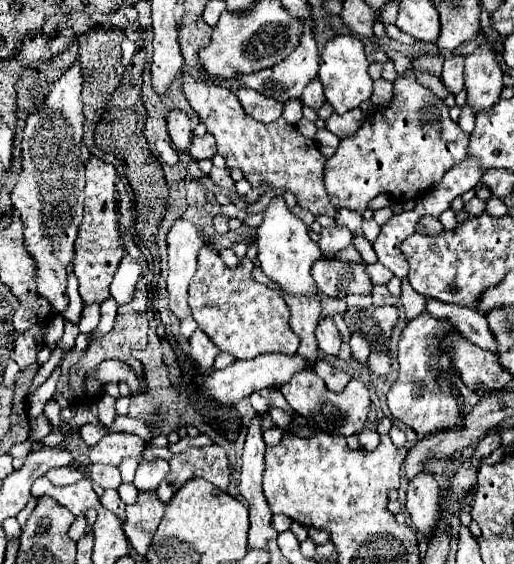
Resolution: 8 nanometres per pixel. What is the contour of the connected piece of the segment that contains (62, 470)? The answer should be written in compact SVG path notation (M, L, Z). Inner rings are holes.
M56 467L56 469L46 471L46 477L54 485L68 485L68 483L80 481L84 475L82 475L82 471L74 471L74 469L68 469L68 467Z

